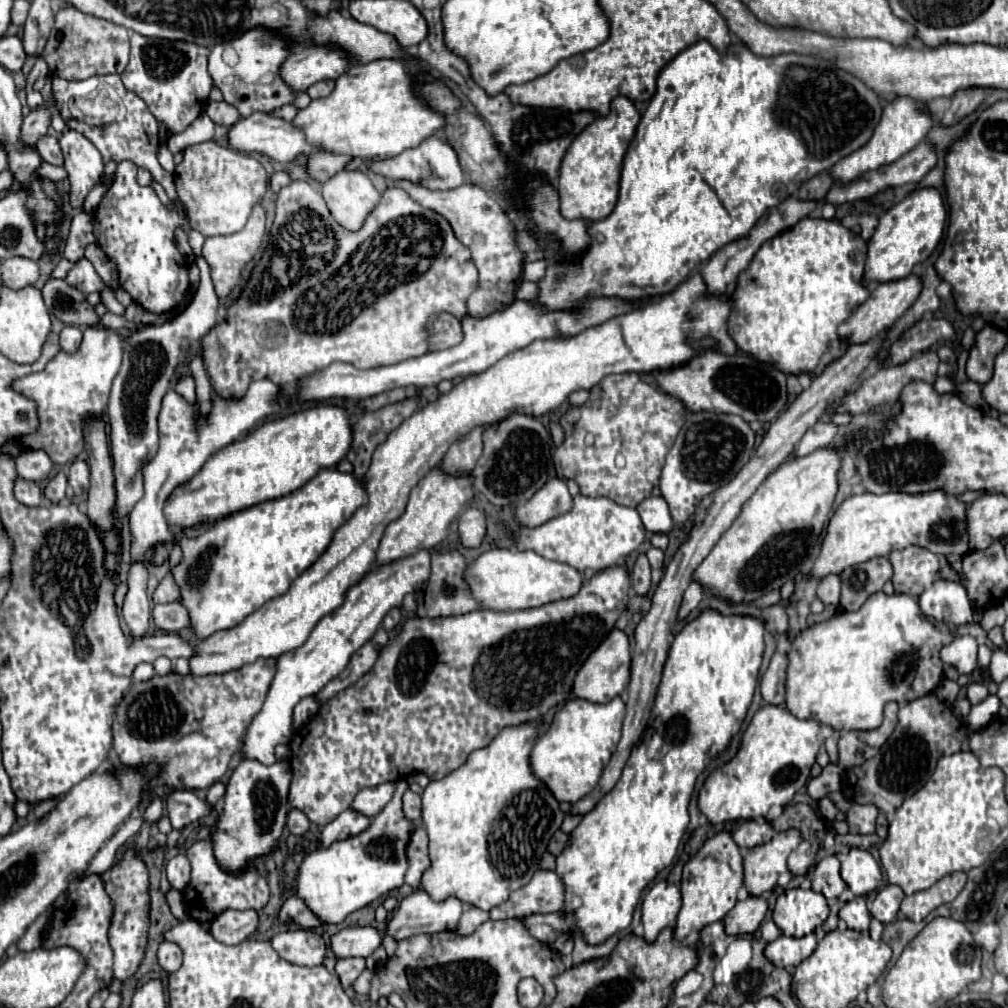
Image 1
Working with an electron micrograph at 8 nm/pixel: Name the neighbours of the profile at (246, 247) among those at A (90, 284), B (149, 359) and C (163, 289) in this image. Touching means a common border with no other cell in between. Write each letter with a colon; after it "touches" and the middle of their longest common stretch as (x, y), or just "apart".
A: apart
B: touches (210, 275)
C: apart

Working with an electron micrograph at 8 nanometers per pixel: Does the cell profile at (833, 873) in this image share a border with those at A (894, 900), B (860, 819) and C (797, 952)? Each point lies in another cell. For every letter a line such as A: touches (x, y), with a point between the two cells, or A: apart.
A: apart
B: apart
C: apart

